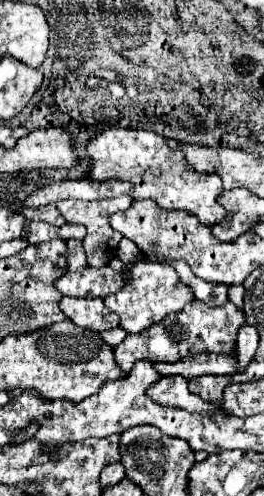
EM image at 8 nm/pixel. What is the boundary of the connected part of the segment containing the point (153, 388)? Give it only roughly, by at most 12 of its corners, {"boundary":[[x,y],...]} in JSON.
{"boundary":[[183,376],[157,380],[147,396],[159,406],[215,412],[193,396]]}

